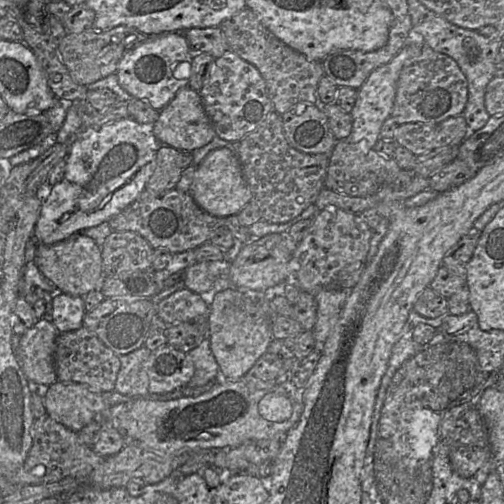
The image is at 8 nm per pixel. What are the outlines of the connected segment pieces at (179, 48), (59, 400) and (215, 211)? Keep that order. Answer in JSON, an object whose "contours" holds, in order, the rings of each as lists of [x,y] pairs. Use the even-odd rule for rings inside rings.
{"contours":[[[[170,32],[150,36],[147,40],[129,49],[118,63],[116,75],[119,85],[133,98],[140,99],[161,111],[176,96],[177,92],[188,86],[189,79],[176,79],[174,68],[180,62],[192,61],[192,50],[183,33]]],[[[56,381],[48,387],[45,395],[45,408],[51,418],[74,432],[79,432],[93,421],[105,421],[108,419],[109,409],[102,394],[92,392],[83,384],[61,381]]],[[[222,147],[208,153],[196,169],[190,195],[203,211],[216,217],[237,215],[251,201],[251,191],[231,149]]]]}

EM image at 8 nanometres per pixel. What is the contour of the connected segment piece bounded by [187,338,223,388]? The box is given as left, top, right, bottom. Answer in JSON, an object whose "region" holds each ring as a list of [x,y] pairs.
{"region":[[[205,338],[198,347],[189,351],[187,355],[195,366],[195,372],[187,385],[188,387],[201,387],[223,379],[209,338]]]}

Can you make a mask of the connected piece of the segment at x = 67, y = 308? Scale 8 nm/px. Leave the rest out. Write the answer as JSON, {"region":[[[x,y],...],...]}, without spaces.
{"region":[[[56,293],[52,300],[52,322],[59,333],[79,329],[85,316],[84,298]]]}

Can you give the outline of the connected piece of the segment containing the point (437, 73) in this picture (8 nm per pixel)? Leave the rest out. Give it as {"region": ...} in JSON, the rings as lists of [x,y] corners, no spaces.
{"region":[[[423,44],[420,54],[409,60],[401,70],[391,117],[398,125],[436,124],[461,115],[467,99],[467,79],[458,64],[451,57],[435,52],[427,44]]]}

